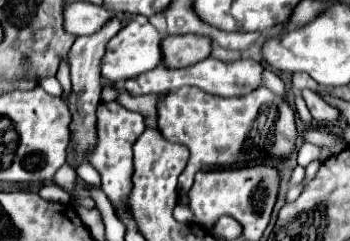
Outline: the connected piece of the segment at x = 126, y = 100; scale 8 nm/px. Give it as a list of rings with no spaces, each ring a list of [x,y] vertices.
[[[113,85],[117,89],[117,103],[121,103],[125,109],[131,109],[131,111],[139,111],[143,117],[145,117],[145,125],[147,127],[157,127],[157,103],[159,103],[159,97],[161,95],[139,95],[139,97],[133,97],[125,91],[123,85]]]

